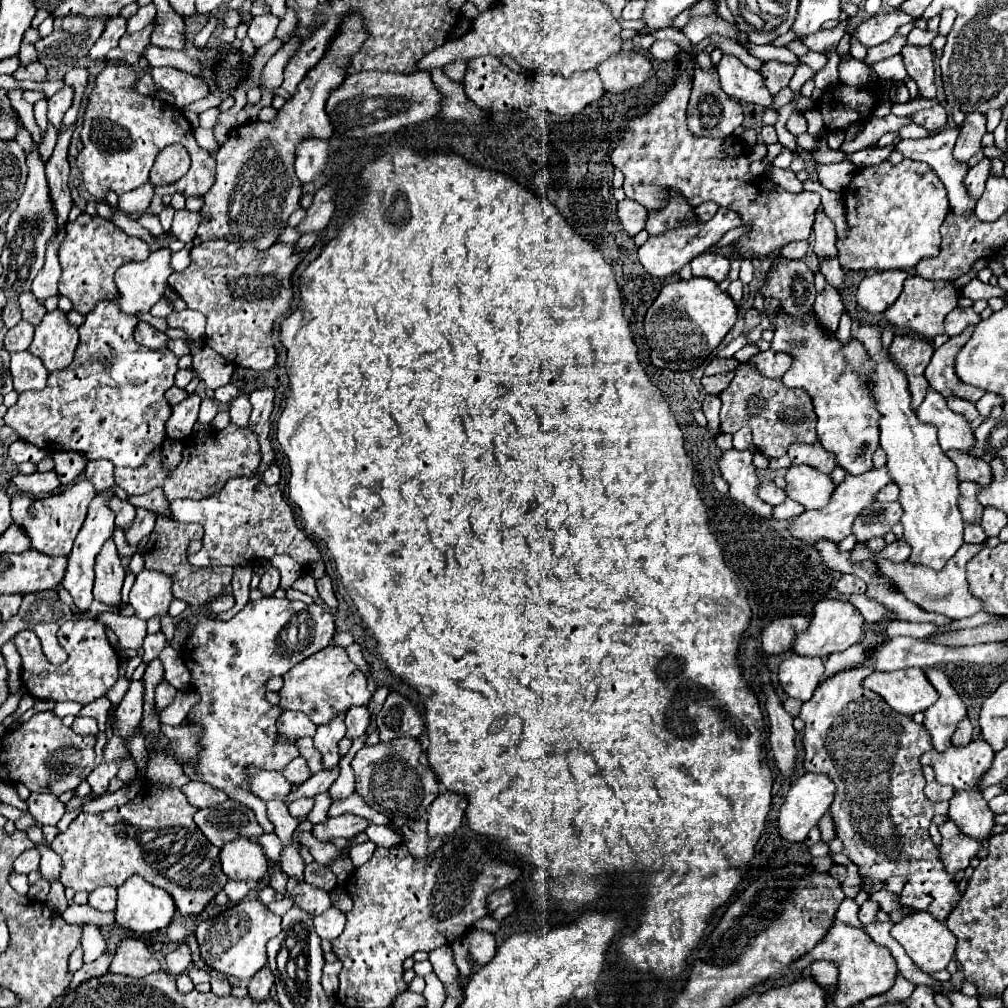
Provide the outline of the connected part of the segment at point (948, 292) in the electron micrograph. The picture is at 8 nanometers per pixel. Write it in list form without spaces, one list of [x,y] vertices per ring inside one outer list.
[[[908,277],[896,303],[884,311],[884,317],[898,329],[912,329],[924,339],[944,333],[944,317],[958,307],[960,289],[952,281],[930,281],[924,277]]]

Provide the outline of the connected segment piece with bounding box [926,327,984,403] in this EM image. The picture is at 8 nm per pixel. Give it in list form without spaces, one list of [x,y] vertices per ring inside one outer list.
[[[966,327],[964,333],[950,337],[948,343],[938,347],[926,367],[926,379],[934,391],[938,391],[942,397],[960,397],[970,403],[978,403],[978,399],[984,395],[984,391],[978,391],[978,387],[966,385],[954,375],[954,357],[958,349],[964,347],[964,343],[970,339],[974,327]]]

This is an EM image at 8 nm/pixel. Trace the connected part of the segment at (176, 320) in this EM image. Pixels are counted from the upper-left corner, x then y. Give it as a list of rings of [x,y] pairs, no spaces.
[[[184,309],[184,311],[174,311],[166,317],[168,327],[182,329],[192,341],[202,339],[202,327],[204,327],[204,315],[200,311]]]

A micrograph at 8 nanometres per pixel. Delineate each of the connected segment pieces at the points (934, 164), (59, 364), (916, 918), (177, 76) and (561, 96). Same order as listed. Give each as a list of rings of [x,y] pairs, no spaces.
[[[954,127],[954,129],[942,129],[940,133],[930,135],[930,137],[926,137],[926,139],[900,141],[900,143],[896,143],[896,151],[900,151],[900,153],[902,153],[904,157],[908,157],[908,159],[916,159],[916,161],[928,163],[930,169],[934,169],[934,173],[938,175],[938,179],[940,179],[942,185],[946,187],[952,211],[956,211],[956,213],[966,213],[966,211],[970,211],[970,209],[976,207],[976,199],[972,199],[972,197],[968,195],[968,189],[966,189],[966,185],[964,185],[964,177],[966,177],[968,165],[958,165],[958,161],[956,161],[954,155],[952,155],[956,137],[958,137],[958,127]]]
[[[56,309],[44,315],[28,351],[36,355],[48,371],[62,371],[72,363],[76,345],[78,329],[66,321],[64,311]]]
[[[914,911],[912,915],[908,915],[902,921],[894,923],[894,927],[890,929],[890,935],[906,949],[906,953],[914,961],[914,965],[920,967],[928,975],[932,975],[934,971],[946,969],[946,965],[954,957],[956,937],[950,933],[950,929],[946,927],[946,923],[934,919],[930,913],[924,913],[924,911],[918,911],[916,913]]]
[[[154,67],[150,73],[152,73],[152,79],[154,79],[158,89],[164,89],[164,91],[168,91],[176,97],[176,107],[178,109],[184,109],[184,105],[210,95],[210,89],[202,79],[192,77],[192,75],[188,75],[180,69]]]
[[[578,71],[570,79],[558,73],[538,73],[534,89],[546,97],[546,107],[558,115],[580,113],[586,105],[604,95],[602,81],[596,71]]]

